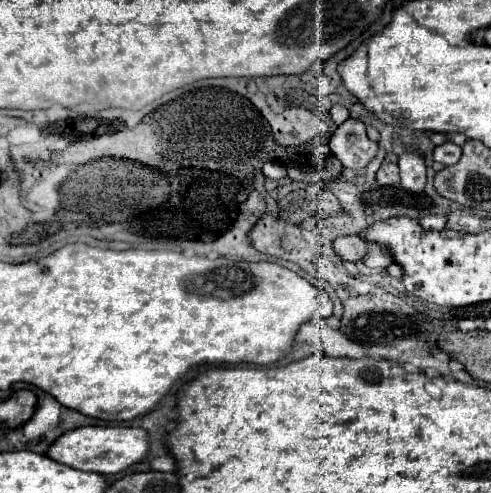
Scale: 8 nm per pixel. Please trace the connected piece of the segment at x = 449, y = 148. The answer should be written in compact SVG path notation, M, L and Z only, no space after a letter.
M444 142L444 144L440 144L440 146L434 148L434 160L442 162L446 166L456 164L460 160L460 154L462 154L462 148L456 146L454 142Z

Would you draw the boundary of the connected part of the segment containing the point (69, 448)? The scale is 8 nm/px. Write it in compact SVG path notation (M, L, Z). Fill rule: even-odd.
M84 426L60 436L48 450L48 456L76 470L100 472L100 474L120 474L130 466L142 462L150 452L150 440L144 428L126 426Z

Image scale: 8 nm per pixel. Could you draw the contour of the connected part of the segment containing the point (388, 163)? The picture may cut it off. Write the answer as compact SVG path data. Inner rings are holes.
M386 154L380 170L376 172L376 182L382 186L394 186L400 182L398 174L398 156L396 154Z

